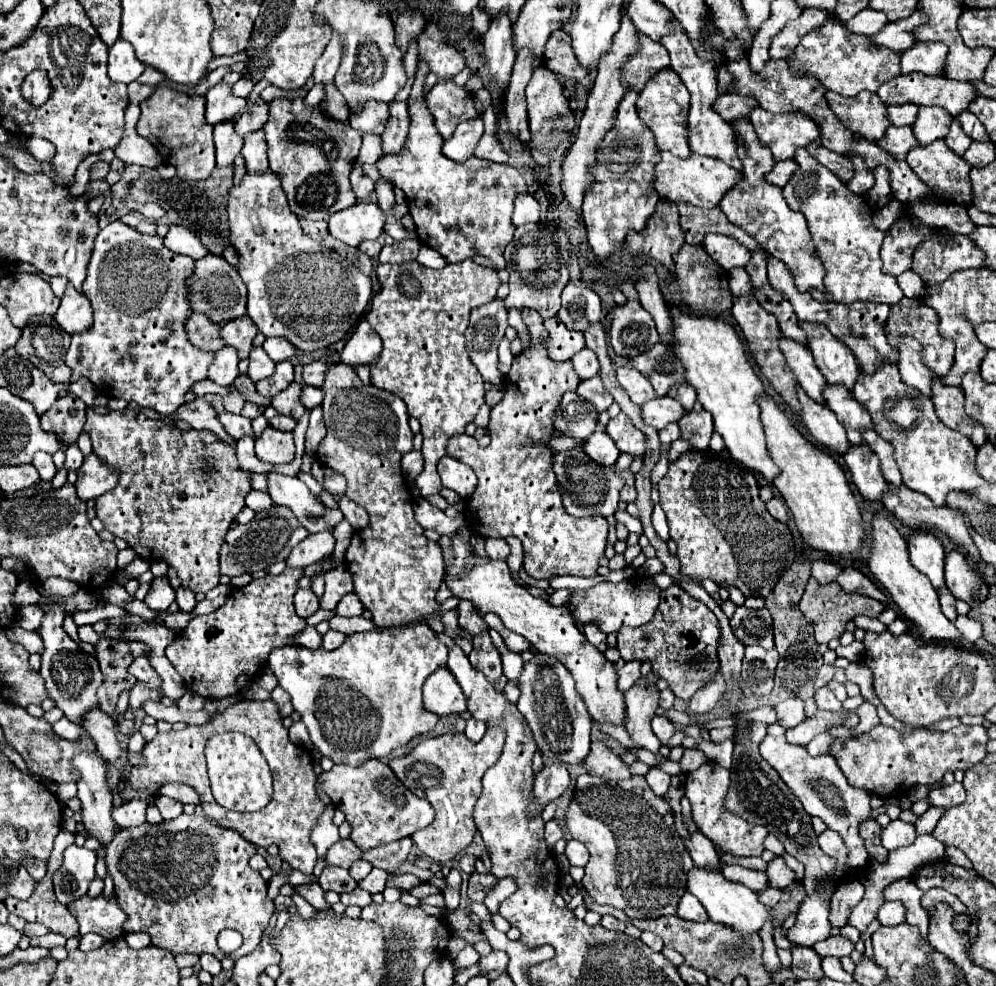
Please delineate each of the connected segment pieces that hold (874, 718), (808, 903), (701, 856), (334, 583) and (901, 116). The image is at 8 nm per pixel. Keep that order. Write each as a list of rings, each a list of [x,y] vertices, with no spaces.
[[[864,701],[856,711],[854,711],[856,715],[858,715],[858,719],[860,719],[860,723],[858,723],[858,727],[856,729],[852,729],[851,737],[855,735],[860,735],[860,733],[866,733],[866,731],[870,731],[872,727],[876,727],[876,725],[880,725],[880,717],[878,717],[878,711],[876,711],[876,707],[870,703],[870,701]]]
[[[820,893],[808,895],[806,901],[802,901],[794,927],[786,933],[790,943],[812,947],[814,943],[830,937],[832,925],[828,921],[829,910],[830,901],[826,901]]]
[[[702,831],[690,833],[690,837],[686,837],[684,843],[686,843],[690,857],[694,859],[694,863],[698,867],[718,867],[720,865],[718,853],[716,853],[712,841]]]
[[[338,565],[336,569],[328,571],[324,579],[326,579],[326,591],[324,591],[324,597],[320,599],[320,609],[336,609],[342,595],[354,589],[352,577],[344,565]]]
[[[906,103],[906,105],[890,105],[888,107],[888,119],[892,121],[892,125],[900,127],[900,125],[914,125],[918,115],[918,105]]]

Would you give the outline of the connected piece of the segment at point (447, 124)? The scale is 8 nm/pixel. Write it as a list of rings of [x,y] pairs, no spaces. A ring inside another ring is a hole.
[[[452,79],[438,81],[426,95],[426,101],[428,109],[434,115],[436,127],[444,139],[448,139],[450,133],[454,133],[460,121],[468,121],[482,115],[474,107],[472,93],[468,93],[464,87],[458,87]]]

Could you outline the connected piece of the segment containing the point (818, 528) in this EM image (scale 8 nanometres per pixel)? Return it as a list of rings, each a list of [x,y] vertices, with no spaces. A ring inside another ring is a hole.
[[[762,395],[758,399],[758,405],[762,411],[760,419],[766,431],[768,455],[780,467],[780,473],[772,481],[772,485],[782,493],[786,505],[790,507],[802,539],[810,547],[830,555],[854,553],[856,549],[860,549],[864,537],[862,515],[846,483],[842,467],[828,455],[828,451],[818,449],[806,437],[802,437],[772,397]]]

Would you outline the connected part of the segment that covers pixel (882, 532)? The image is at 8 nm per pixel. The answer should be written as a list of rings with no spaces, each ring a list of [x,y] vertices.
[[[876,513],[872,519],[872,545],[870,545],[870,557],[868,557],[868,567],[872,571],[872,575],[888,589],[888,593],[892,595],[894,603],[900,607],[902,615],[912,621],[918,631],[920,637],[924,641],[952,641],[952,643],[964,643],[962,635],[956,631],[954,623],[948,621],[944,617],[944,613],[940,611],[940,603],[938,603],[938,593],[936,589],[930,585],[930,579],[924,577],[912,563],[908,557],[908,547],[904,537],[898,533],[898,529],[892,525],[890,519],[886,519],[884,515]]]

